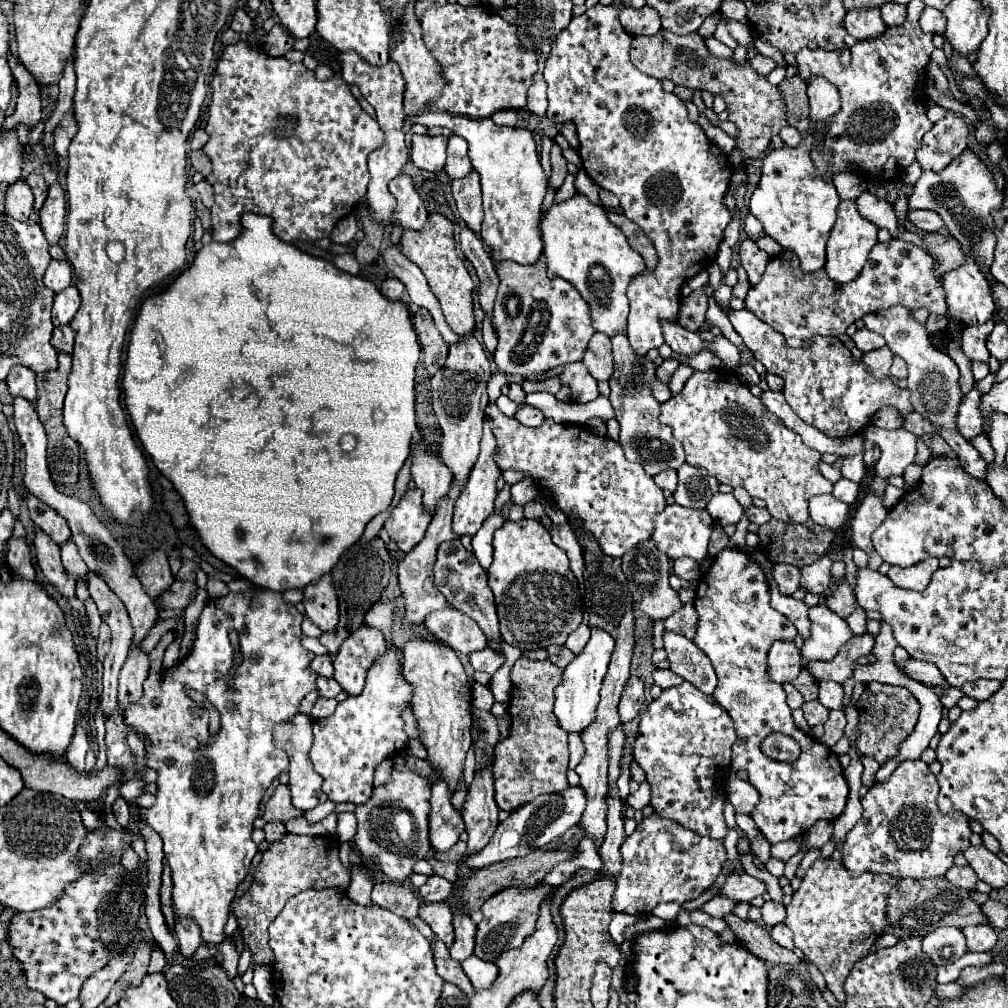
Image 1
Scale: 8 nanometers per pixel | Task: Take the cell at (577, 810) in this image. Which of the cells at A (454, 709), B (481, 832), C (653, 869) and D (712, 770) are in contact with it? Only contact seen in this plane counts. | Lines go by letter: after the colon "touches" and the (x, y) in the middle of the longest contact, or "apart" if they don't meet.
A: apart
B: touches (486, 844)
C: apart
D: apart

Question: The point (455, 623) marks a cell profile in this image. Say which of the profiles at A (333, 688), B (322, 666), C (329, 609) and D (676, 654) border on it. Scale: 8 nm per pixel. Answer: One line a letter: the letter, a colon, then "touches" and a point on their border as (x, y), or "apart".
A: apart
B: apart
C: apart
D: apart

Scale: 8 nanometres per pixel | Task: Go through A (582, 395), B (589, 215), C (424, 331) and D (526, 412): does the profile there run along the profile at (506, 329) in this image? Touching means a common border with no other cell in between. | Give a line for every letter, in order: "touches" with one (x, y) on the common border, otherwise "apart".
A: touches (572, 362)
B: touches (575, 288)
C: apart
D: apart

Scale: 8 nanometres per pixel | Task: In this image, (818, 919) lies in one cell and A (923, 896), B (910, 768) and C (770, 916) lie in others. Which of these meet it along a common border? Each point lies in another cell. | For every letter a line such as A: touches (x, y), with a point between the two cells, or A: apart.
A: touches (887, 906)
B: touches (868, 871)
C: touches (786, 914)

